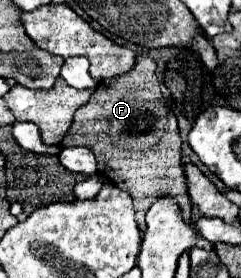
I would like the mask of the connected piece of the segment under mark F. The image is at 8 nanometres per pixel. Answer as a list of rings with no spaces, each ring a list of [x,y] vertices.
[[[135,57],[135,65],[129,73],[121,77],[113,77],[113,81],[101,81],[95,89],[95,95],[87,105],[77,109],[73,117],[73,125],[69,127],[67,135],[61,141],[61,147],[75,147],[85,145],[93,151],[97,159],[97,173],[127,191],[133,197],[135,203],[135,217],[141,231],[145,231],[145,213],[151,207],[153,199],[159,195],[173,195],[177,197],[177,203],[183,211],[183,219],[191,223],[191,201],[187,195],[187,183],[183,175],[183,163],[181,163],[181,137],[179,127],[173,111],[169,109],[165,97],[161,95],[159,81],[155,77],[155,63],[149,57]]]

